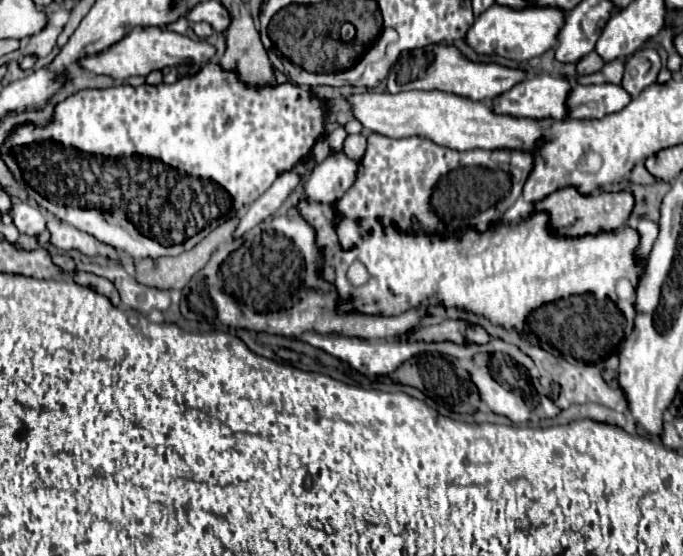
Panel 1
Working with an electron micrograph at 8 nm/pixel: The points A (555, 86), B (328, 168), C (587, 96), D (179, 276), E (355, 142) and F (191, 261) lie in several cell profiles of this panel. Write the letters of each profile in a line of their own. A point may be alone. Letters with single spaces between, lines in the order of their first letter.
A
B
C
D F
E

